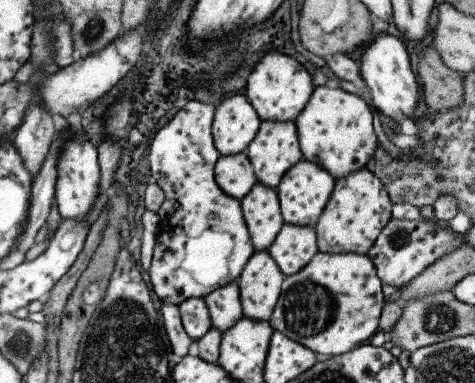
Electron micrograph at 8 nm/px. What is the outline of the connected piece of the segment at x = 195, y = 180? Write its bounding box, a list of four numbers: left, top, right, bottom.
[147,100,255,306]

